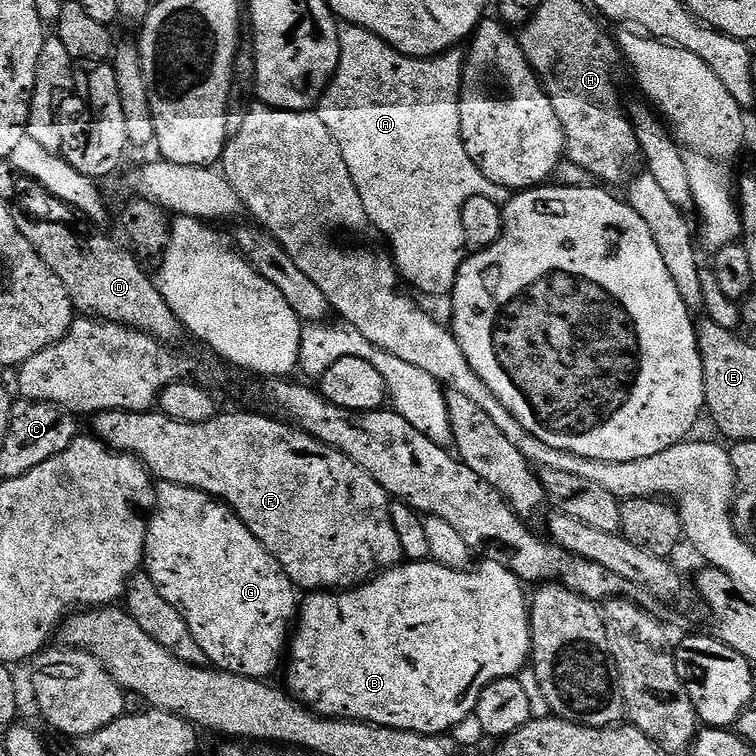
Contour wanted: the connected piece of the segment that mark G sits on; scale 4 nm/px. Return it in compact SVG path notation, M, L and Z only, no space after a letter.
M161 483L156 490L156 507L151 511L147 525L148 537L144 547L144 558L148 577L158 586L158 594L162 594L162 598L166 598L166 602L170 602L170 606L177 608L182 614L182 618L186 618L186 626L190 626L190 634L194 634L194 642L198 642L198 646L202 646L205 661L222 672L233 672L255 680L267 681L279 668L281 671L282 661L285 659L286 649L290 643L290 629L298 615L298 596L296 600L298 589L289 576L284 573L279 562L264 549L262 542L258 542L258 538L254 538L254 534L250 534L250 530L246 530L246 526L236 517L235 512L221 500L217 500L214 496L208 496L204 492L187 488L181 484Z

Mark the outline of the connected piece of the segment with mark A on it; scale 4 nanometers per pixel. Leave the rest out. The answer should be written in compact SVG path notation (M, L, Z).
M347 22L340 24L338 42L340 61L320 99L318 114L326 122L326 130L334 134L342 158L346 158L350 178L354 178L362 206L366 206L369 225L388 235L387 247L397 269L404 270L411 260L432 260L432 272L424 276L424 288L432 296L447 297L466 259L462 206L466 206L473 194L497 201L506 192L502 186L481 176L470 154L464 152L460 82L464 78L465 53L453 50L431 58L404 56L389 48L378 34Z

